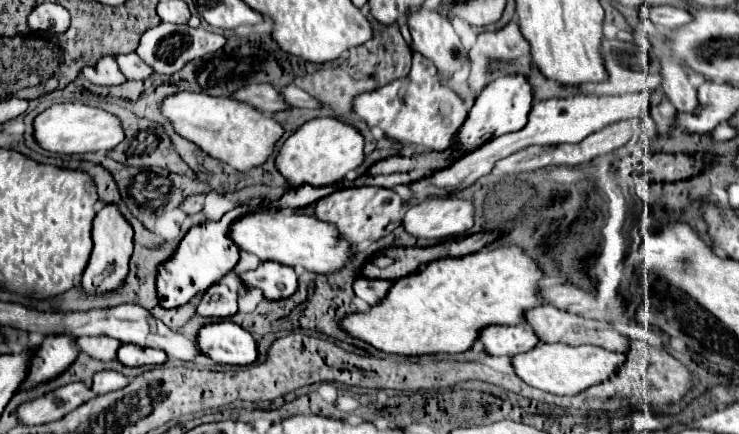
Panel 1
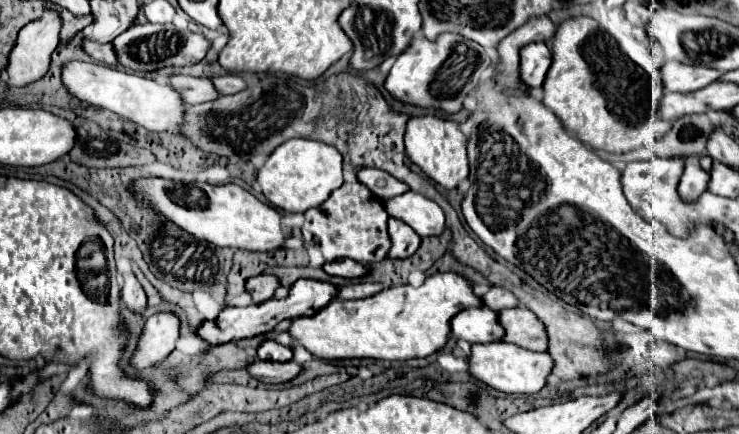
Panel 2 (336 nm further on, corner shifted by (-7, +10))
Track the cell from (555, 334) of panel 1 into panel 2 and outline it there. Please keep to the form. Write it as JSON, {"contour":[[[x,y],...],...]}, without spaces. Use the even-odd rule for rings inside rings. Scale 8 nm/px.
{"contour":[[[527,307],[501,309],[499,321],[505,327],[505,339],[531,351],[547,351],[549,335],[543,321]]]}

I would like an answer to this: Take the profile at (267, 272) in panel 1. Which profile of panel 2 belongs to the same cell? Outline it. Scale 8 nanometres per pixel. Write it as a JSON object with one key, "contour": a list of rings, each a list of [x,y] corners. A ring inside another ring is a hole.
{"contour":[[[343,259],[343,261],[329,261],[329,263],[323,263],[323,271],[327,275],[337,275],[337,277],[361,277],[367,273],[367,267],[357,263],[357,261],[351,261],[351,259]]]}

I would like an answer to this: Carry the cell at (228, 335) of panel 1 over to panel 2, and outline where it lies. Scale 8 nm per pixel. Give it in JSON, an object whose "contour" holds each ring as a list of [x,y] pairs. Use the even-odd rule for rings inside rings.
{"contour":[[[265,339],[261,341],[261,345],[257,347],[257,357],[259,359],[267,359],[267,361],[279,361],[279,363],[285,363],[293,357],[291,349],[285,347],[285,345],[279,345],[277,341],[273,339]]]}

